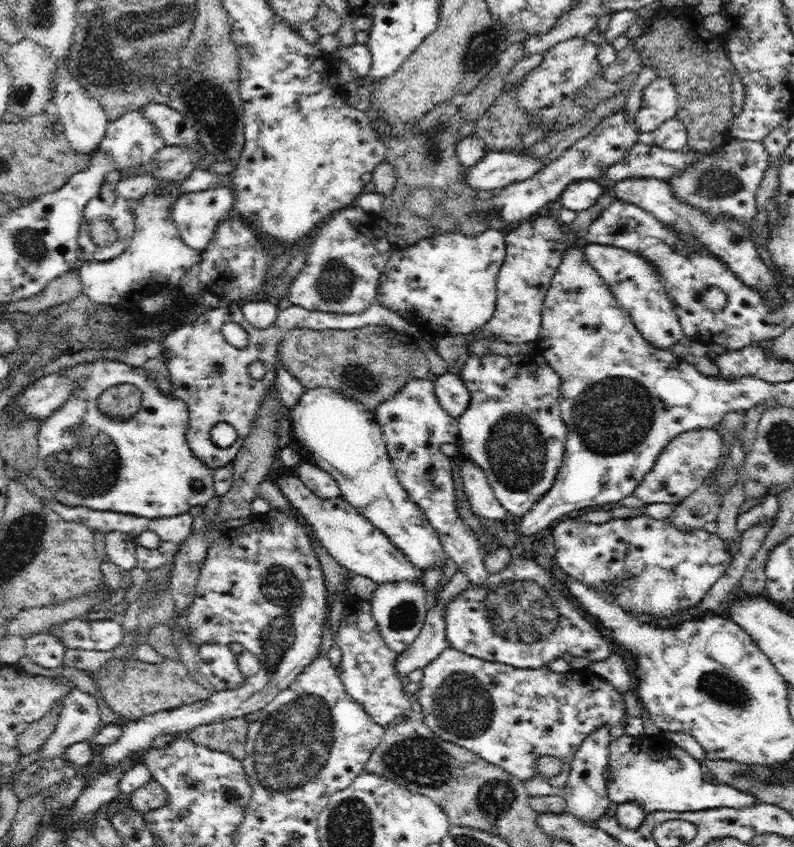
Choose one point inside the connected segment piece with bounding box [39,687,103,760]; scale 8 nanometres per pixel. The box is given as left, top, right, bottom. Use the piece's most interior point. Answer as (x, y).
(79, 718)

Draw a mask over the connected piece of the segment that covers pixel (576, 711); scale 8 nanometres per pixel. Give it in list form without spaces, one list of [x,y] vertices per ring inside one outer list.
[[[451,645],[423,668],[420,684],[415,695],[422,707],[424,723],[441,739],[467,748],[521,781],[530,780],[532,775],[540,773],[536,766],[538,757],[554,755],[563,764],[561,773],[549,780],[556,792],[561,792],[566,785],[571,762],[586,736],[604,724],[611,727],[622,722],[626,714],[624,695],[616,691],[608,679],[590,669],[556,673],[548,665],[540,668],[516,668],[470,656]]]

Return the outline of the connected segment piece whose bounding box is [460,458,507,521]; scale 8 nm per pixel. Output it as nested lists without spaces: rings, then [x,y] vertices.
[[[467,458],[461,465],[460,476],[464,492],[470,502],[471,512],[478,518],[483,516],[490,520],[503,521],[507,510],[496,498],[482,467]]]

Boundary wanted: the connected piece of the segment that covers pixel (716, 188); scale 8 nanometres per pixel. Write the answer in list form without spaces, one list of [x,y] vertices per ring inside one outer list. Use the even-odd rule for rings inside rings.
[[[731,138],[722,147],[713,148],[709,153],[699,153],[693,165],[688,165],[668,181],[675,195],[686,204],[713,218],[720,214],[733,216],[750,229],[756,216],[755,194],[769,165],[768,155],[763,141]]]

